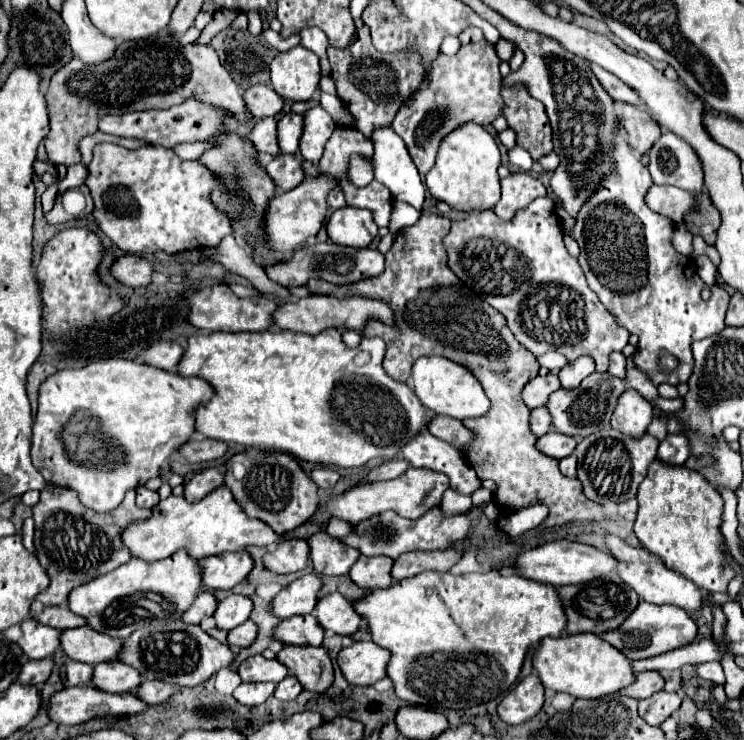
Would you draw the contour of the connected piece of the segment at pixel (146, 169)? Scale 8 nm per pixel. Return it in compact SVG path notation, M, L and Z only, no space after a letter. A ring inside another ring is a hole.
M96 144L94 158L88 164L86 186L90 188L90 196L94 200L94 218L100 230L124 252L132 254L178 254L182 250L218 246L218 242L232 234L230 220L224 212L220 212L212 200L210 192L216 188L214 174L198 164L196 160L182 162L172 150L160 146L142 146L136 150L128 150L116 144Z

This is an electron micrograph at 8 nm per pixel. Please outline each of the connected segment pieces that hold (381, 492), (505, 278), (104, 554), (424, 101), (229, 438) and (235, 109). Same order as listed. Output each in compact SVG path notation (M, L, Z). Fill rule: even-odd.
M408 468L400 478L382 480L382 482L364 482L354 488L348 488L338 496L332 496L326 502L326 512L330 518L344 518L350 524L358 524L360 520L366 520L368 516L376 516L384 510L394 510L404 518L416 520L422 514L426 514L432 506L440 504L446 488L448 488L446 474L428 468Z
M544 196L516 212L508 222L500 220L492 210L474 212L464 220L456 220L452 222L450 234L444 238L444 246L448 250L450 270L506 318L516 340L536 358L546 352L560 352L568 362L574 362L580 356L590 356L596 362L596 372L606 372L610 354L628 344L628 332L612 320L612 314L600 304L596 292L590 290L578 260L566 252L562 238L564 232L554 210L554 200Z
M64 488L60 492L42 490L40 502L32 508L36 520L34 548L36 558L50 578L50 586L36 596L44 606L64 606L68 592L96 576L104 576L130 560L130 552L124 548L120 534L132 520L144 520L152 512L136 506L136 492L128 490L122 504L112 512L92 512L84 508L78 494Z
M488 42L460 46L454 56L442 54L436 58L428 70L426 88L414 92L414 96L400 106L392 128L404 140L420 176L426 176L426 172L434 166L434 158L444 136L466 122L488 126L502 114L504 100L500 96L498 64L500 58Z
M268 328L264 332L238 332L238 334L230 334L230 332L200 332L200 334L192 334L186 340L186 350L184 356L180 358L180 364L176 366L176 372L180 376L198 376L204 378L212 388L214 388L214 396L210 398L210 402L202 404L196 410L196 432L204 434L206 438L212 440L222 440L222 442L234 442L234 444L242 444L242 446L256 446L256 448L272 448L272 450L282 450L282 452L290 452L300 460L306 462L314 462L314 464L334 464L340 468L356 468L356 466L364 466L368 460L380 456L384 460L392 460L400 454L402 446L420 430L424 430L428 426L428 422L432 420L432 412L426 410L422 406L422 402L418 400L418 396L414 394L414 390L408 384L396 382L392 380L384 368L382 368L382 360L384 360L384 352L386 352L386 344L382 338L362 338L358 348L348 348L342 342L342 336L336 328L324 330L320 334L302 334L302 332L290 332L290 330L276 330L276 328Z
M164 34L162 38L150 36L146 40L128 40L120 42L116 48L116 54L106 60L104 64L96 68L88 68L82 64L80 58L72 58L66 66L62 66L50 82L50 88L46 92L48 108L50 108L50 134L46 136L46 154L52 164L62 164L70 166L80 162L80 152L78 152L78 142L96 132L96 116L104 114L126 114L126 112L136 112L136 110L152 110L152 108L172 108L176 104L182 104L188 98L196 98L202 104L212 104L216 108L222 108L230 112L228 116L238 120L240 124L246 124L246 104L244 98L238 92L238 84L232 80L228 70L218 60L218 54L210 46L198 46L198 44L188 44L180 46L176 38Z

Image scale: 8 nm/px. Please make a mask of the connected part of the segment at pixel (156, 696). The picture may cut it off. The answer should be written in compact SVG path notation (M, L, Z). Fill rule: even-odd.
M144 680L140 684L140 688L136 688L136 696L140 700L144 700L148 706L156 706L156 704L162 704L164 700L170 698L170 694L174 692L174 686L172 684L166 684L166 682L160 682L160 680Z

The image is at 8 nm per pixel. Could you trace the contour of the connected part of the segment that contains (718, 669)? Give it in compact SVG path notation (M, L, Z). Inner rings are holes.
M708 662L708 664L700 664L700 678L722 684L724 682L724 672L722 666L718 662Z

